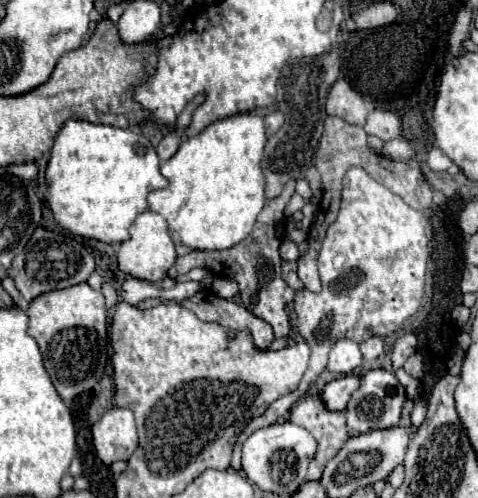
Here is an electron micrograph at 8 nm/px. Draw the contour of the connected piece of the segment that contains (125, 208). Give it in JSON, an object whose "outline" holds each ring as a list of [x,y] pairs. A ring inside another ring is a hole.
{"outline":[[[66,119],[54,137],[46,167],[46,185],[48,205],[60,227],[86,239],[122,243],[130,239],[128,227],[134,219],[148,209],[148,193],[166,187],[168,179],[160,173],[156,149],[142,133]]]}

